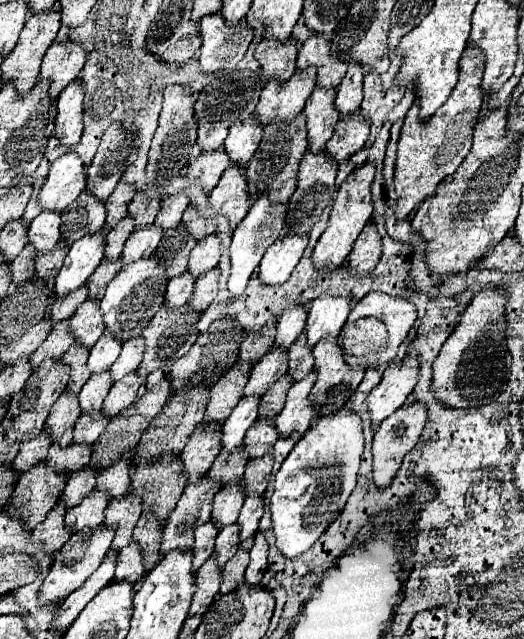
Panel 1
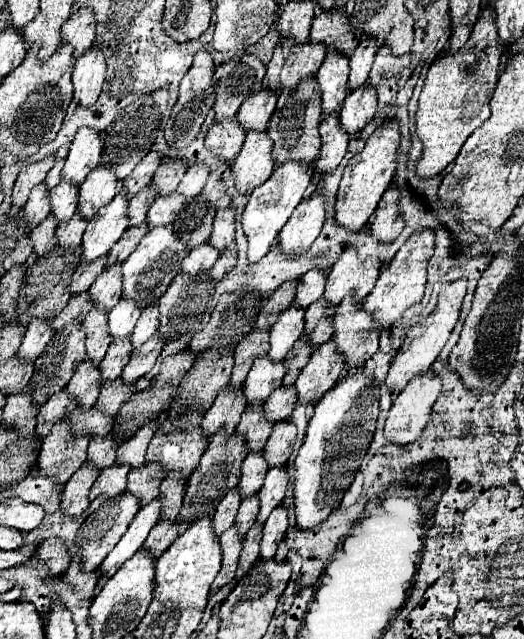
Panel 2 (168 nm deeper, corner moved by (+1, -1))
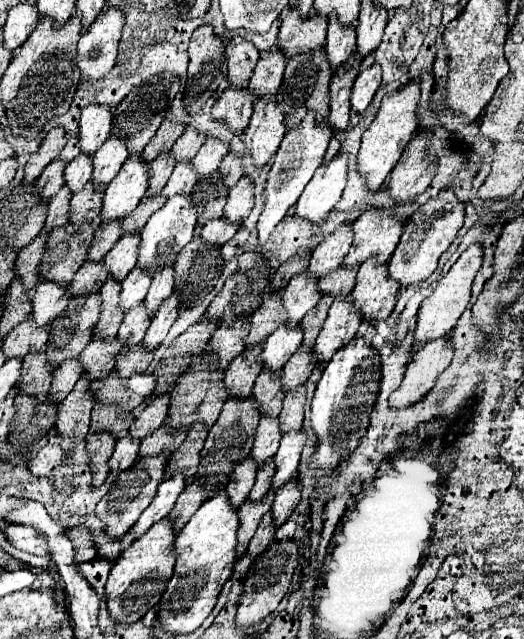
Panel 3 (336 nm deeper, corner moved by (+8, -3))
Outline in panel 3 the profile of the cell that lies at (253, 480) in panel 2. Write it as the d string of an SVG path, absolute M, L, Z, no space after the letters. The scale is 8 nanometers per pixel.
M260 419L260 425L254 435L254 445L250 451L250 457L258 465L258 469L276 455L280 437L282 435L280 435L280 427L278 427L278 419Z

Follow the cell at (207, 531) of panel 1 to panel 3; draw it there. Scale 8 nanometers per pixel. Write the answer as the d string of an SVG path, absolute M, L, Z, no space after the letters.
M246 457L232 473L232 479L226 487L226 493L230 497L230 503L234 507L240 507L246 499L248 499L248 493L254 485L254 479L256 479L256 465L252 465L252 459Z

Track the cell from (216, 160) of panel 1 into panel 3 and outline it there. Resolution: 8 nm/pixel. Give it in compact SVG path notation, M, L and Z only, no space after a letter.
M226 87L226 91L214 103L212 115L216 121L226 123L234 133L242 133L248 127L252 107L254 101L252 97L248 97L248 93L244 93L244 89Z

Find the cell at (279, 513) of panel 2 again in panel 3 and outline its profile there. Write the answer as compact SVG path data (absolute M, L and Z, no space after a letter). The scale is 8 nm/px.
M292 479L288 485L282 485L276 495L274 495L274 503L272 503L272 527L278 529L282 527L288 517L292 515L292 511L296 509L300 501L300 483L296 479Z

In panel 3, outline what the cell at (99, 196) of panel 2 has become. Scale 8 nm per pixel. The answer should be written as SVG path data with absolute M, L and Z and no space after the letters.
M108 137L104 145L92 157L92 183L94 189L104 189L120 171L124 161L128 159L126 145L118 137Z

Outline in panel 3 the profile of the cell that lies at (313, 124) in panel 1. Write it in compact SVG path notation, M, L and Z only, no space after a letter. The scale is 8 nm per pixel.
M336 17L328 19L328 35L326 35L324 51L332 71L336 71L352 55L354 45L356 45L356 31L340 29L340 23L336 21Z

